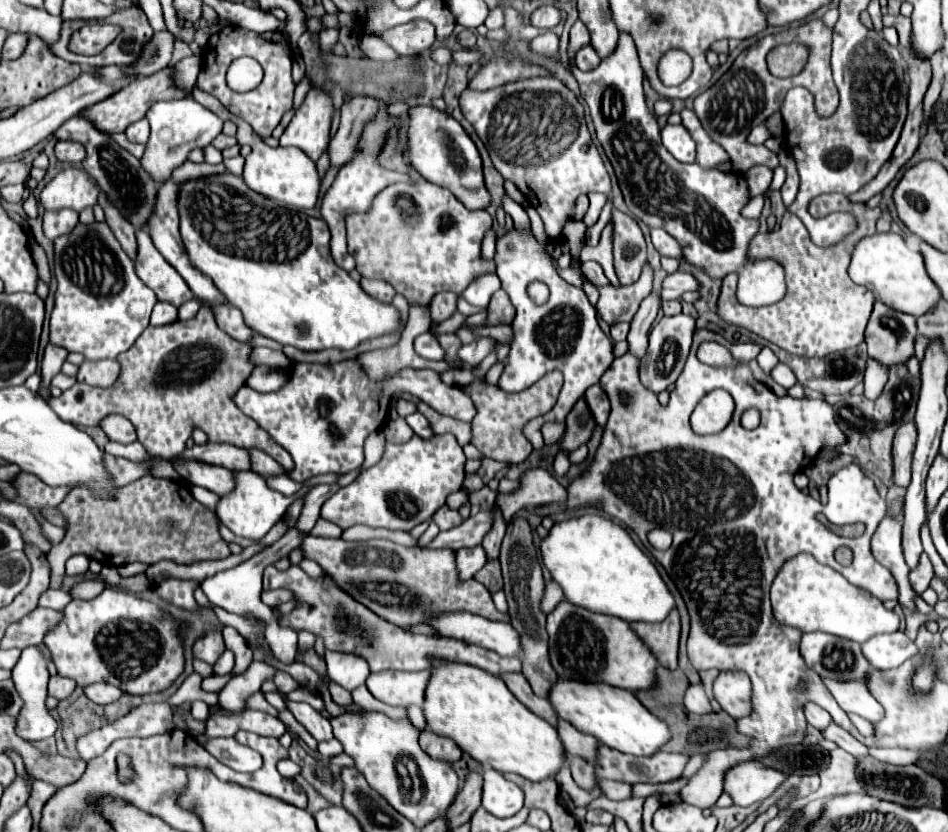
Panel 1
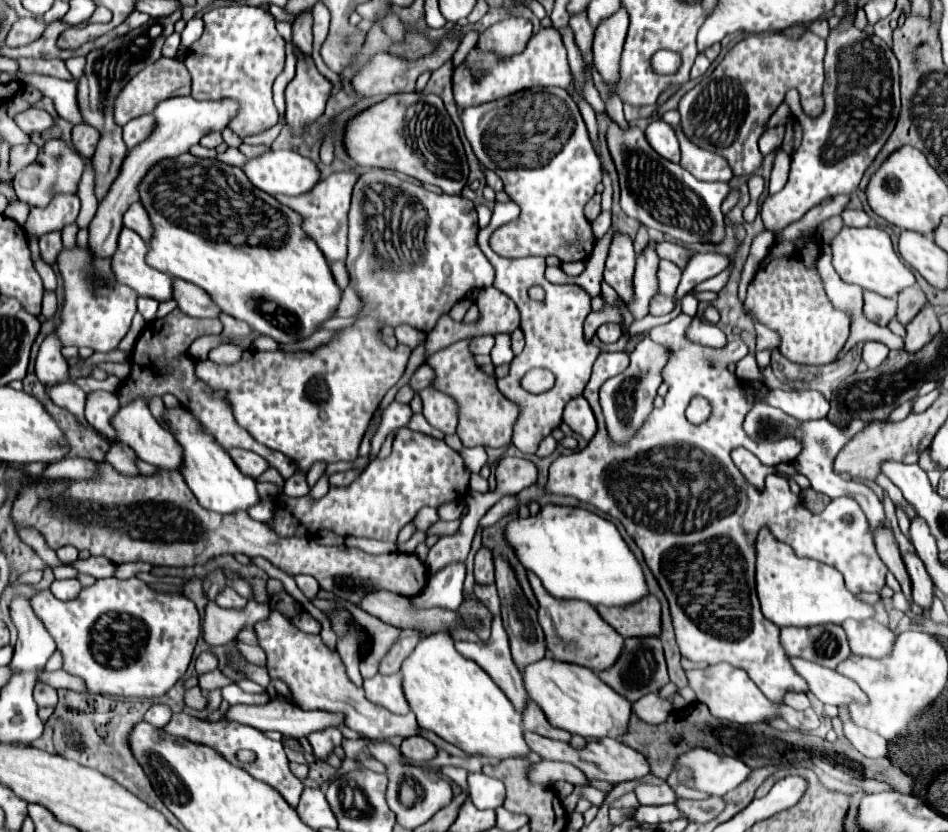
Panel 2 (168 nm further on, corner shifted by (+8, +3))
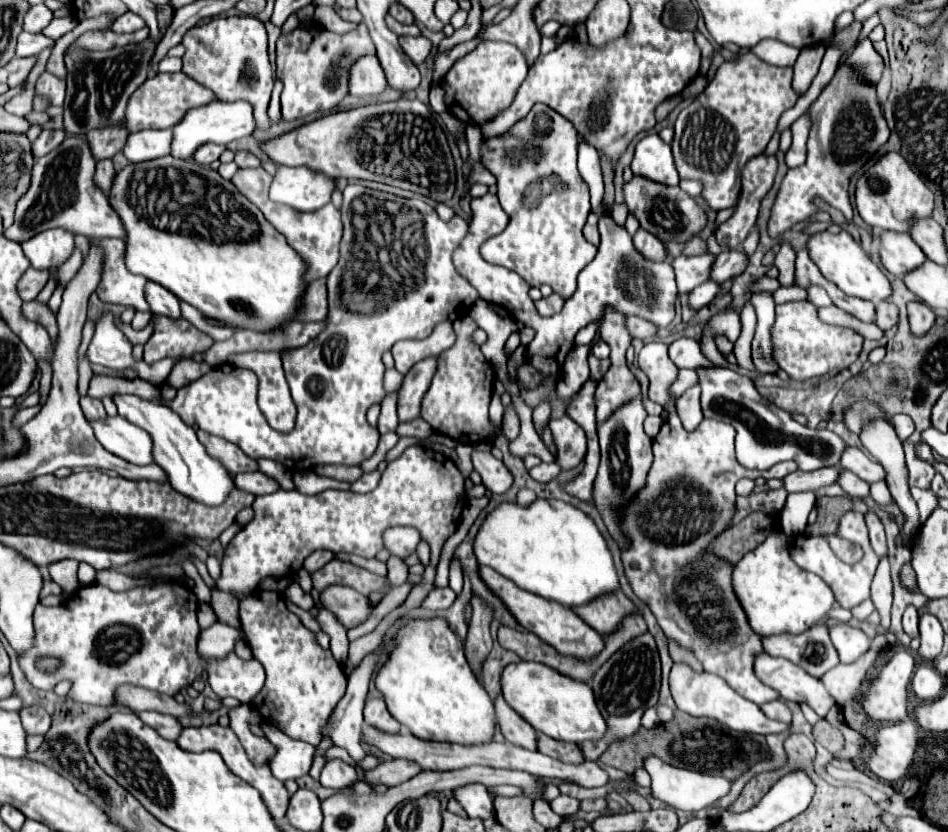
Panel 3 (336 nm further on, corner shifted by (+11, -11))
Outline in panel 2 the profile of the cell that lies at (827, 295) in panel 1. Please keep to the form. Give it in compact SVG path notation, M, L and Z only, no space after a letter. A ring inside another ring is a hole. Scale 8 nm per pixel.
M802 238L798 242L776 240L772 254L766 256L754 276L754 282L747 288L744 308L754 312L756 318L774 328L780 336L780 354L798 364L828 364L836 360L850 334L848 314L836 310L820 282L816 272L818 240Z

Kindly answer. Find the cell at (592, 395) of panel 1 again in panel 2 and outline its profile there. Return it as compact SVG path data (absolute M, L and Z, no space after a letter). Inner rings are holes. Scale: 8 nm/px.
M578 396L566 404L562 420L584 440L592 440L592 436L596 434L596 418L584 396Z

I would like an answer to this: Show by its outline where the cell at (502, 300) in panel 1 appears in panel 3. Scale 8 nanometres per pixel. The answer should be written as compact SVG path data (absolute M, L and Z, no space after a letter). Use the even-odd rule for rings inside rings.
M429 356L417 362L403 378L403 384L399 390L399 404L397 404L397 414L401 422L407 422L419 416L423 392L429 388L435 370L437 370L437 356Z

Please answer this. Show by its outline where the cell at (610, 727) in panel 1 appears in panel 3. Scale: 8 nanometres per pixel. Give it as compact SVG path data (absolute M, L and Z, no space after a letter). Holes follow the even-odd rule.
M509 664L501 674L501 690L513 710L517 710L537 732L543 732L553 740L581 744L585 740L601 740L607 732L605 718L595 704L589 684L563 676L545 664Z

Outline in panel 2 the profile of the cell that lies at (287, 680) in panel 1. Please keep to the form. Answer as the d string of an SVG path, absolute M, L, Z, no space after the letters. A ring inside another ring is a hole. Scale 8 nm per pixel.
M238 640L238 650L242 652L242 656L244 658L248 658L248 662L252 660L254 664L266 664L266 656L264 656L264 650L258 646L258 644L246 644L246 642L242 642L242 640Z

